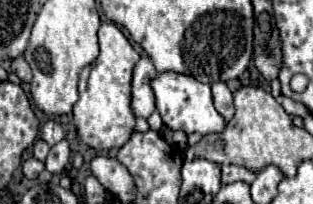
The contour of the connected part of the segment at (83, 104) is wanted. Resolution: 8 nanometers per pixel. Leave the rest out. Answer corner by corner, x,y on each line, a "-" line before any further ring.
102,23
98,29
98,43
100,55
96,61
86,65
80,71
78,79
78,93
80,99
74,105
74,125
78,129
80,139
96,149
108,151
112,147
120,149
134,133
134,111
130,107
130,83
132,83
132,69
138,63
140,55
130,45
126,35
114,23

